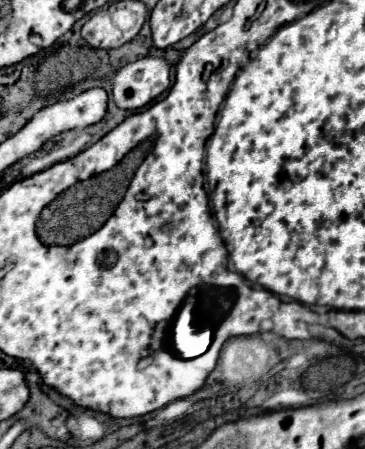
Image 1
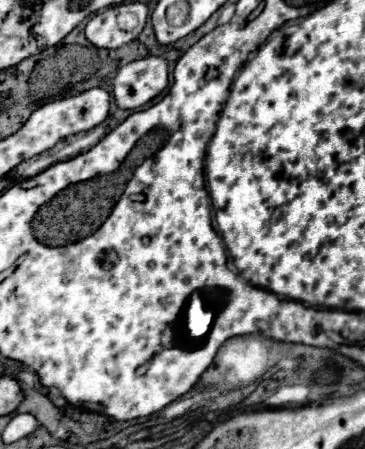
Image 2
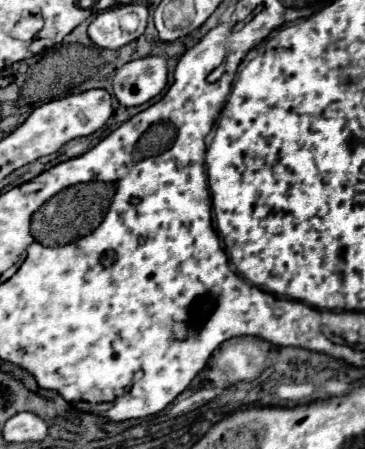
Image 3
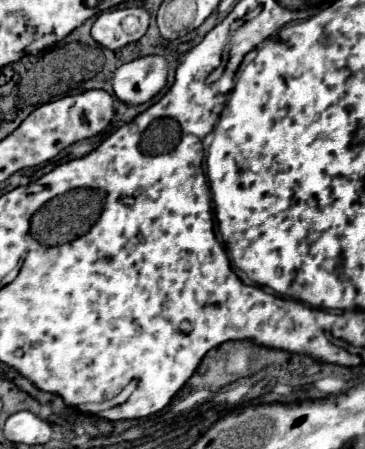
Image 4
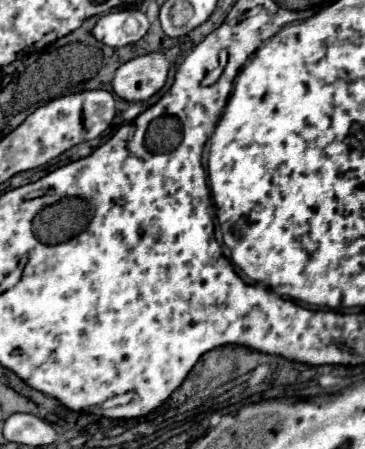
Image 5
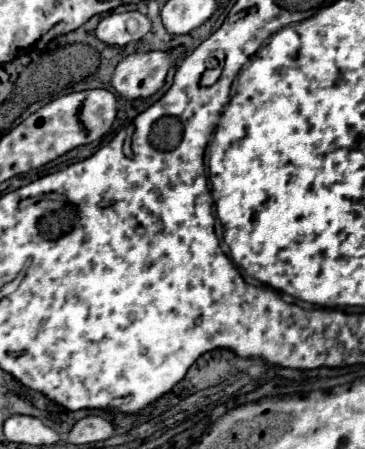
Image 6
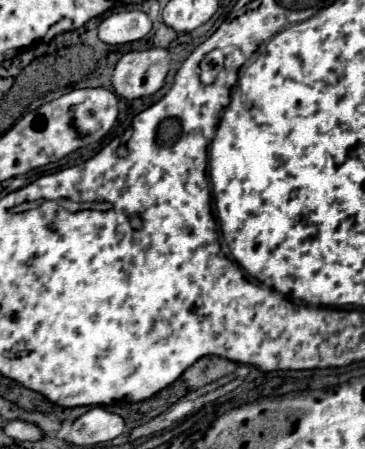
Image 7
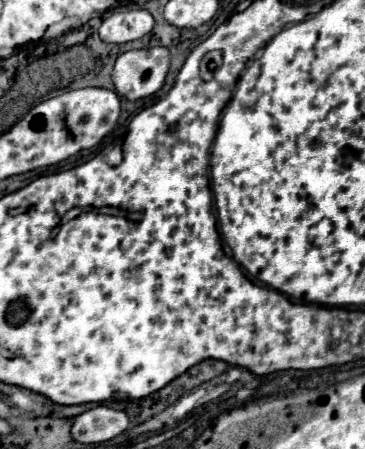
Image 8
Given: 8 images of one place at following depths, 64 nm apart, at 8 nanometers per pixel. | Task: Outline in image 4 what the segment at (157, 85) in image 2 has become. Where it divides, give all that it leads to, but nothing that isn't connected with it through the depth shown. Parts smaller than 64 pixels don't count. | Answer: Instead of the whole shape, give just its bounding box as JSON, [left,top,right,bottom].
[112,56,168,104]

